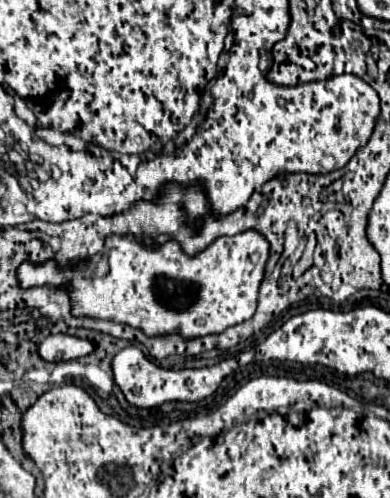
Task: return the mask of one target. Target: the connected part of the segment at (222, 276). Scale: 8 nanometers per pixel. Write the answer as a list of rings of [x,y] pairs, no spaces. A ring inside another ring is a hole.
[[[254,230],[222,236],[196,258],[188,258],[178,242],[148,250],[132,238],[110,236],[106,238],[106,248],[110,270],[104,278],[74,280],[74,274],[68,270],[24,262],[18,268],[20,286],[42,286],[46,282],[62,286],[64,282],[70,282],[74,316],[122,322],[140,328],[148,336],[180,330],[184,338],[196,338],[224,332],[226,328],[252,318],[258,302],[258,286],[264,276],[264,264],[268,260],[268,242]],[[166,280],[178,282],[176,292],[174,288],[164,288]]]

